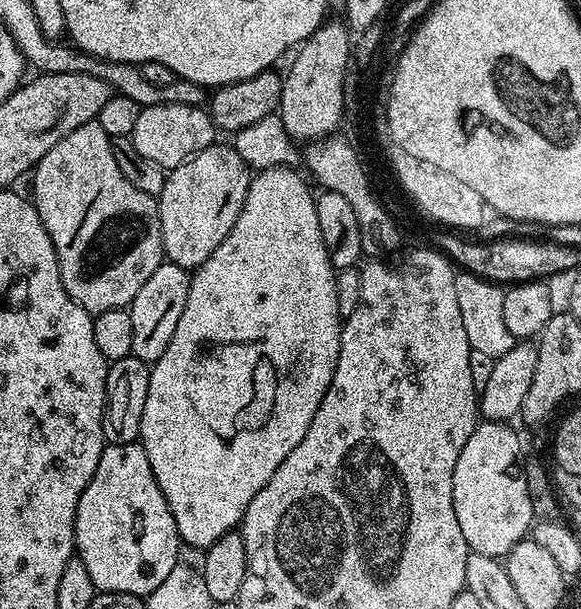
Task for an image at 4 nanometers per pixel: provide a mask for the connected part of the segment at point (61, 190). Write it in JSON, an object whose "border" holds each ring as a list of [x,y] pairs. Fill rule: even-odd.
{"border":[[[99,123],[79,126],[65,134],[65,138],[50,148],[33,168],[33,203],[55,247],[61,282],[67,293],[92,314],[127,308],[137,290],[149,282],[149,274],[153,274],[153,270],[157,270],[157,266],[165,260],[158,199],[145,194],[145,190],[137,190],[137,186],[121,174],[117,158],[113,158],[111,142],[112,137],[101,130]]]}

